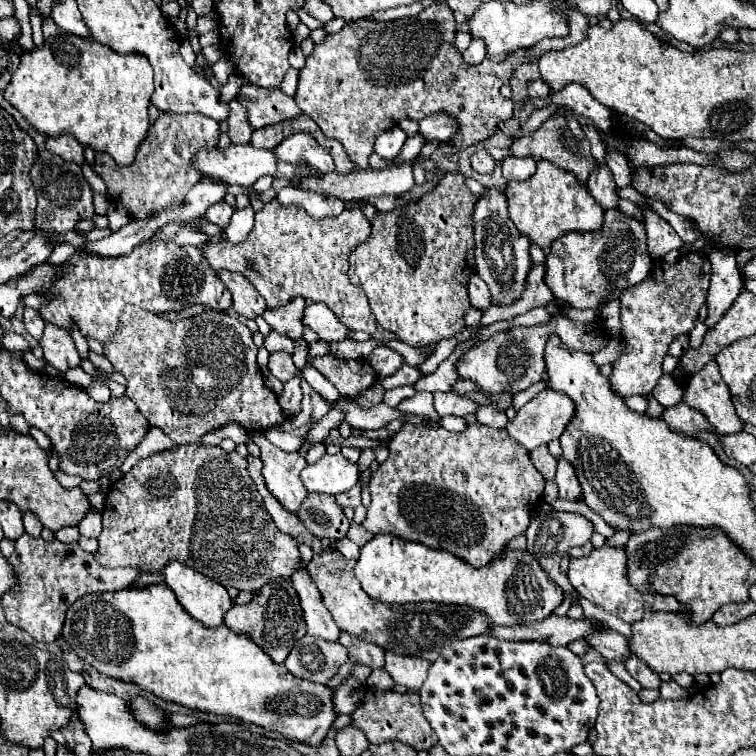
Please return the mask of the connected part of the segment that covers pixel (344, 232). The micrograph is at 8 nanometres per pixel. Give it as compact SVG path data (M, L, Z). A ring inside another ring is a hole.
M275 198L255 214L255 226L245 242L205 246L203 254L211 268L233 270L249 278L269 308L283 306L293 296L303 296L311 298L313 302L327 304L351 330L375 334L377 322L369 308L367 296L347 276L349 254L357 244L367 240L369 234L371 222L361 210L343 210L339 216L317 220L303 208L283 206ZM247 260L255 266L255 272L247 270Z

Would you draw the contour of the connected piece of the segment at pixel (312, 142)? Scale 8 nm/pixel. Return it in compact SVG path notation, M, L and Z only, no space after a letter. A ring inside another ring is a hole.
M309 134L289 136L281 146L273 150L277 160L285 160L291 164L309 164L321 172L331 172L335 168L333 156L319 146L319 142Z

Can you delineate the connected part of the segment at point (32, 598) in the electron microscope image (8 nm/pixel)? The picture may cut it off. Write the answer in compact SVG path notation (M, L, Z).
M29 534L15 540L15 552L7 560L13 564L19 582L17 588L11 588L1 598L5 618L31 634L37 642L55 642L61 636L67 608L83 594L123 590L141 576L141 570L135 568L97 568L93 554L85 552L77 542L45 542Z

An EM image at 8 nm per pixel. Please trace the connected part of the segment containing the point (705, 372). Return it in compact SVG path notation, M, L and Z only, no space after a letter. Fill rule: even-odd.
M709 362L689 380L683 400L703 412L719 434L737 434L743 430L743 420L735 414L731 392L721 380L715 362Z

